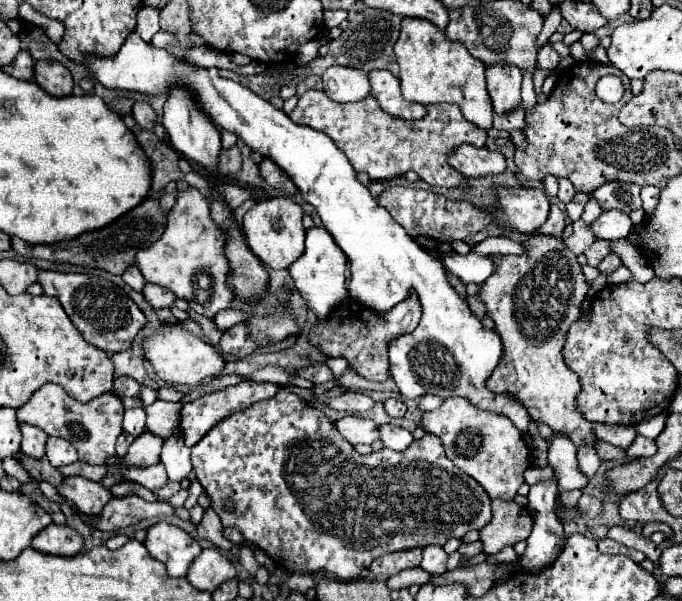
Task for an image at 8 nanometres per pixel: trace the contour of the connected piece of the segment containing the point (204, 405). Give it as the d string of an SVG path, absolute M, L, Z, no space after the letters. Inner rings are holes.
M240 382L236 386L228 386L224 390L218 390L214 394L208 394L208 396L202 396L198 400L192 400L188 404L182 406L182 422L180 422L180 428L184 430L184 442L186 446L194 446L198 444L218 422L222 422L224 418L228 418L230 414L236 414L236 412L242 412L246 410L248 406L252 406L254 402L260 402L260 400L270 400L274 394L278 392L278 386L276 384L270 384L270 382L264 382L264 384L256 384L256 382Z

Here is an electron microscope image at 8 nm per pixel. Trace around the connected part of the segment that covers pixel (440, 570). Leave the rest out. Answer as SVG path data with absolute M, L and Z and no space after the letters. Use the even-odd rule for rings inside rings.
M424 546L422 548L422 568L428 570L430 574L446 574L448 572L448 554L444 552L442 546Z

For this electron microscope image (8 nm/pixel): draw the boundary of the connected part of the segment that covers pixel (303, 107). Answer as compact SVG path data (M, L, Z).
M306 90L288 116L296 124L310 126L330 136L332 142L346 154L352 168L356 172L366 172L370 180L390 180L414 170L420 180L430 186L464 188L464 176L448 166L446 154L450 154L456 144L484 146L488 138L486 130L468 122L456 104L432 104L428 106L426 118L402 120L384 112L372 96L350 104L338 104L324 92Z

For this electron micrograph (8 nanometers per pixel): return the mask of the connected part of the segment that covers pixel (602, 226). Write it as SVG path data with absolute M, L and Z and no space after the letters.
M608 210L598 216L598 220L592 224L594 236L604 238L604 240L614 240L614 238L626 238L632 230L632 220L628 214L620 210Z

